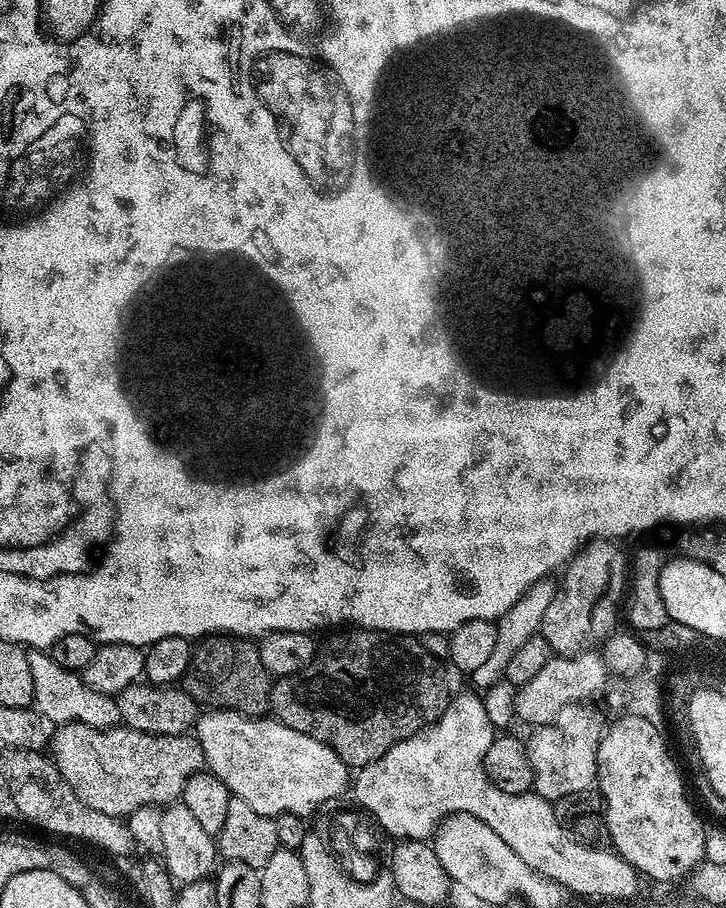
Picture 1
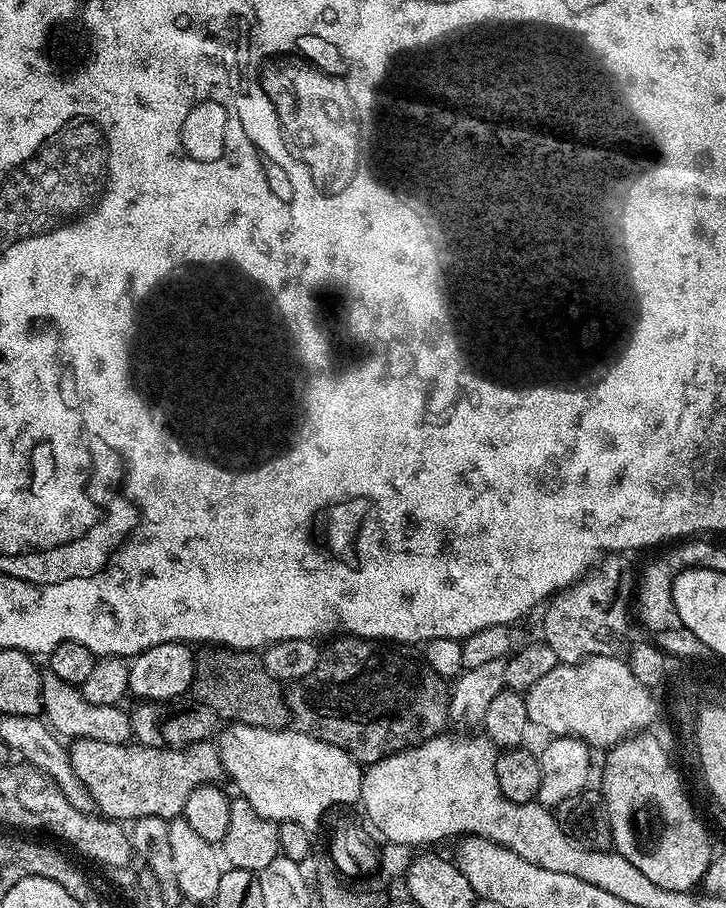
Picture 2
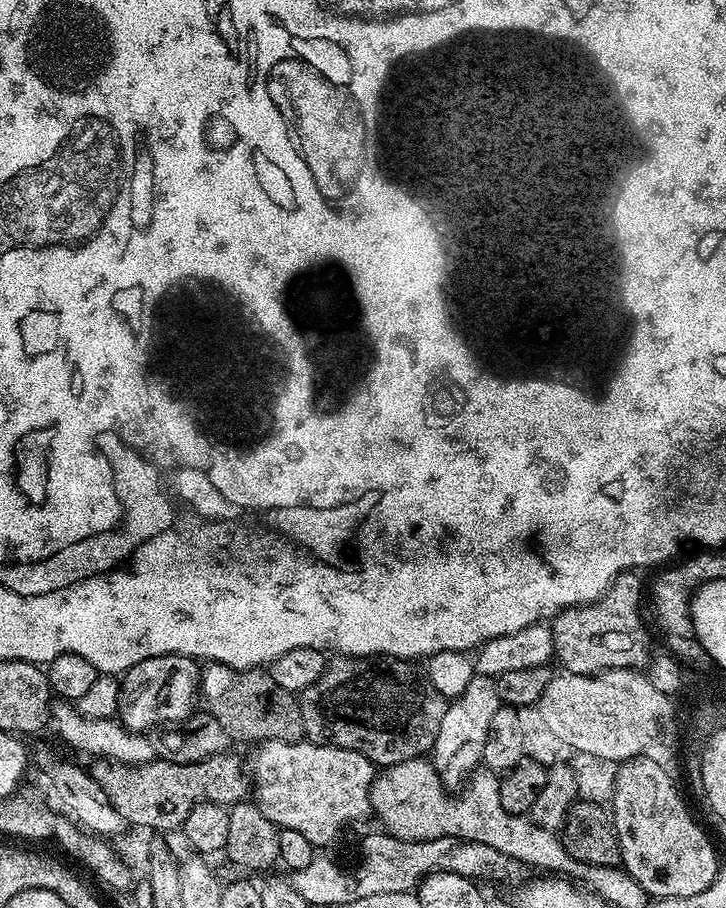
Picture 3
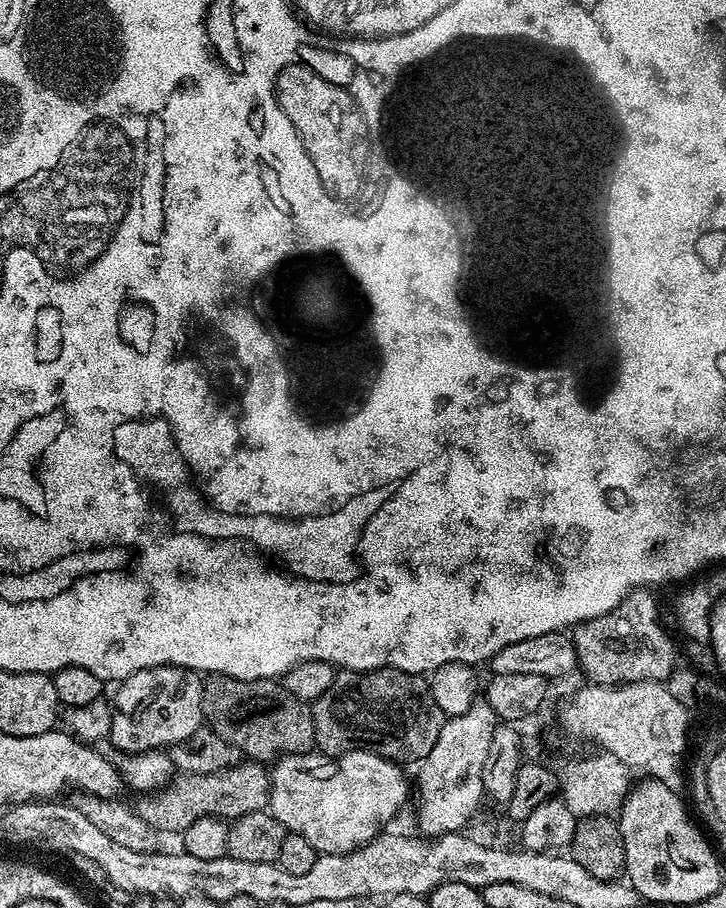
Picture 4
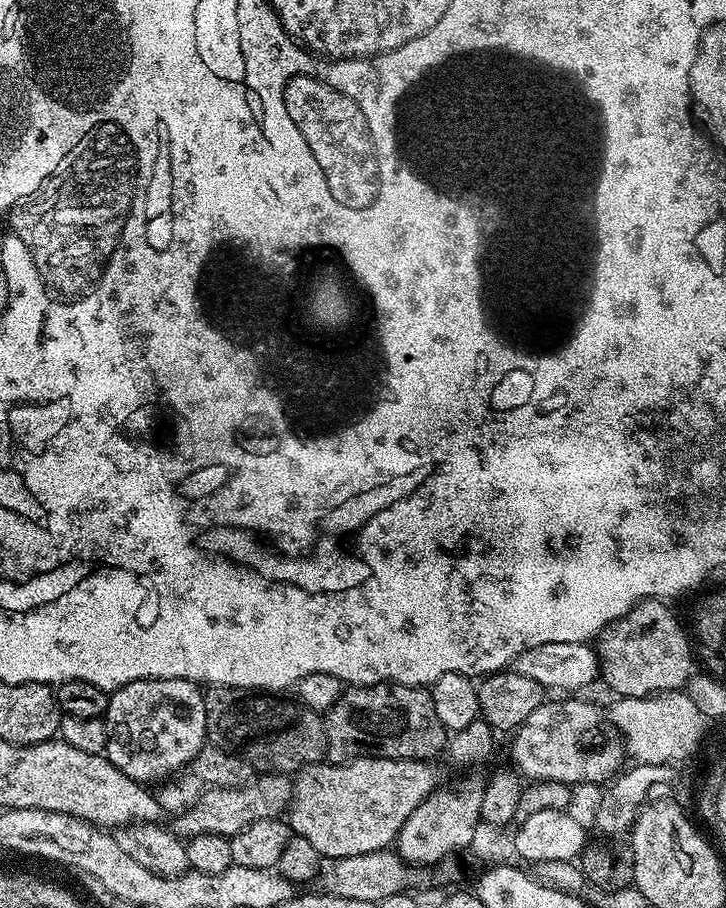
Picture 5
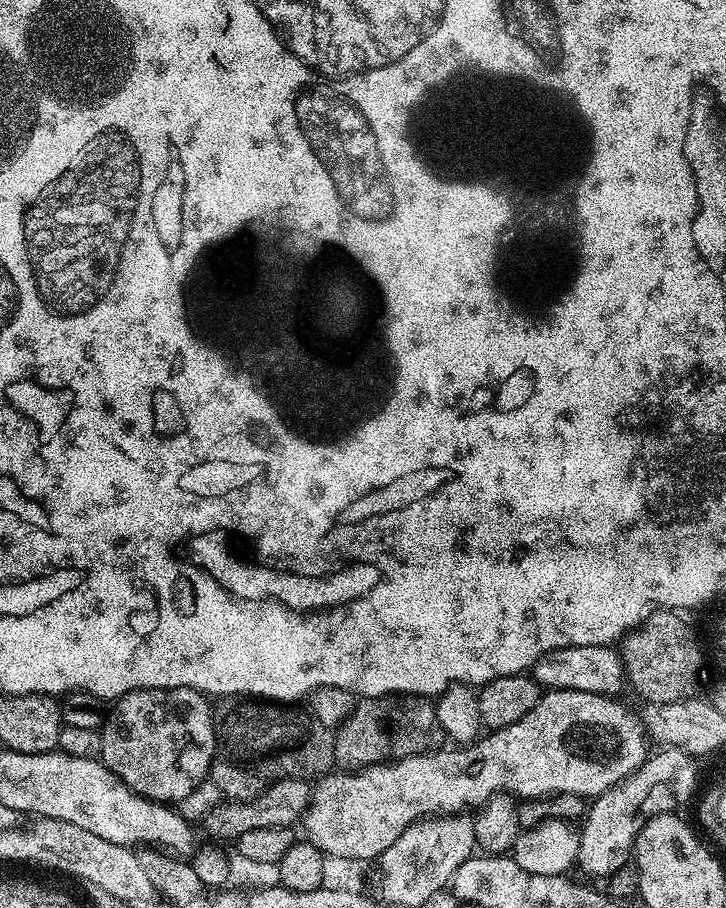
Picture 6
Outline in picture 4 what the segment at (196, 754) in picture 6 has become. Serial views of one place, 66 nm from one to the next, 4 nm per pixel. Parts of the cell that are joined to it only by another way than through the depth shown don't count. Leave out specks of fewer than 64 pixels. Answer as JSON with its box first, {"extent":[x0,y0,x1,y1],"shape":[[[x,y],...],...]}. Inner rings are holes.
{"extent":[110,664,204,754],"shape":[[[163,664],[146,670],[138,670],[125,680],[115,685],[116,693],[110,696],[112,705],[112,730],[110,733],[111,747],[119,752],[139,754],[167,750],[176,744],[191,741],[192,735],[201,731],[204,718],[204,685],[201,673],[191,672],[189,668],[179,668]]]}

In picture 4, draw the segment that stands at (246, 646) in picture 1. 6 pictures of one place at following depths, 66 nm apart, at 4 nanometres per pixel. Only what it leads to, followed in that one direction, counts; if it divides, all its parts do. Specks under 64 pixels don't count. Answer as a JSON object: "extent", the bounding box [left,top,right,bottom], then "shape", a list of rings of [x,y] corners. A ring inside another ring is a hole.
{"extent":[204,679,316,762],"shape":[[[209,679],[204,685],[204,718],[211,731],[252,762],[272,762],[282,756],[311,752],[316,742],[311,707],[291,696],[276,680]]]}

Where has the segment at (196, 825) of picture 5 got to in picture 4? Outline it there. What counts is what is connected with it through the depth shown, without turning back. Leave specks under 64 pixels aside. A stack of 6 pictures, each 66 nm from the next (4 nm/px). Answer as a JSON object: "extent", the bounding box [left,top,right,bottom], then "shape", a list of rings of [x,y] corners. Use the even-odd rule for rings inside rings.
{"extent":[134,762,270,834],"shape":[[[241,762],[214,774],[177,775],[167,790],[141,795],[141,800],[135,802],[134,809],[157,832],[183,834],[203,816],[219,816],[221,820],[231,822],[251,812],[265,811],[268,808],[269,787],[270,772],[263,763]]]}

